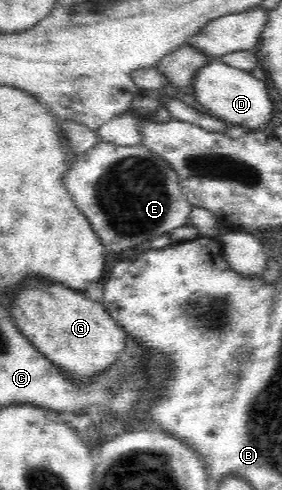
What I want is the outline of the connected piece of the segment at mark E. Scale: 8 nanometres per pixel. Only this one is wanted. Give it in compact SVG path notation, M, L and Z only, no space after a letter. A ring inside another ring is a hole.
M99 140L89 152L74 156L64 183L107 253L117 253L188 225L193 208L181 190L178 174L143 144L117 146Z

